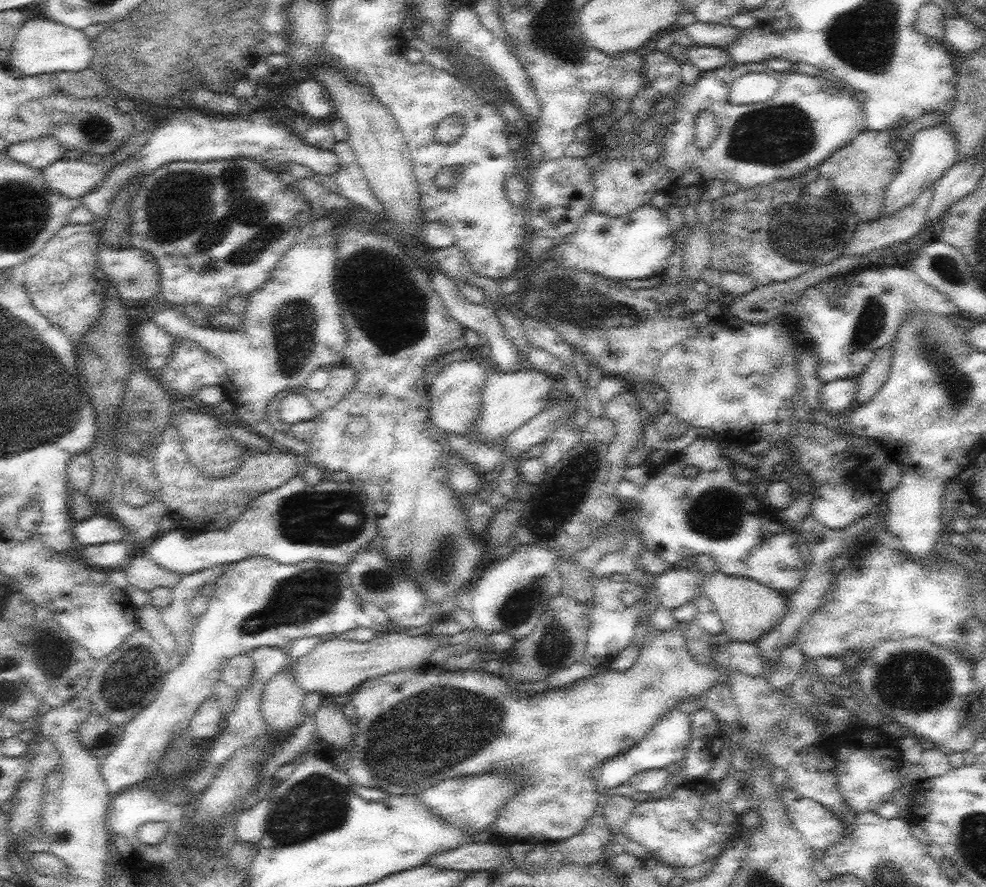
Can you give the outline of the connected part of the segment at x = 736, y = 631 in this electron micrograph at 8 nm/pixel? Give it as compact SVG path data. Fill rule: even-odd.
M720 570L703 578L702 593L714 603L728 640L743 643L758 642L758 639L762 639L762 635L772 631L772 627L780 623L782 617L786 615L786 594L759 583L756 579L725 575Z

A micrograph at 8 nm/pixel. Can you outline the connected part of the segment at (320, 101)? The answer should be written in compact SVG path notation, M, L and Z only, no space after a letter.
M304 79L294 87L294 96L299 101L299 108L305 111L308 120L315 118L333 118L334 106L329 93L324 92L318 79Z

